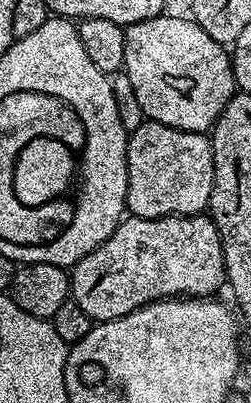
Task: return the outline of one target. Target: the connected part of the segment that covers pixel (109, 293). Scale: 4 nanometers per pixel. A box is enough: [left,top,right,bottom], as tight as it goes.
[71,214,225,321]

